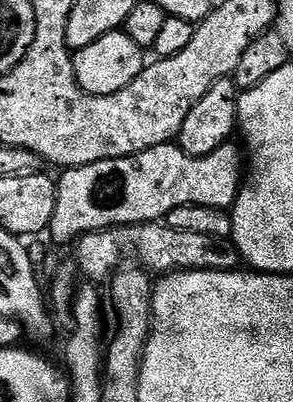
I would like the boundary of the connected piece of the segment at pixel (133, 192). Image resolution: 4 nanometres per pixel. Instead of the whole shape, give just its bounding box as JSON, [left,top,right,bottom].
[48,144,243,243]

